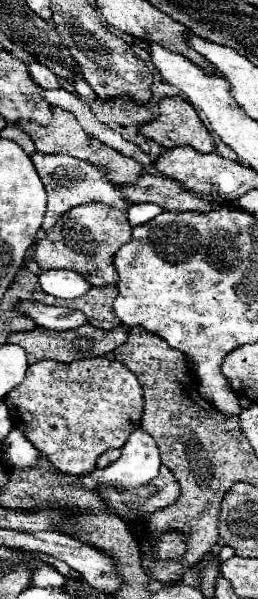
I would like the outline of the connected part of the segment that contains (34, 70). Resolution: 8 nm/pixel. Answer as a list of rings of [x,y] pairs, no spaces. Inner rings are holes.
[[[31,62],[29,64],[29,74],[33,76],[35,84],[43,90],[57,90],[59,88],[59,78],[45,66],[39,62]]]

